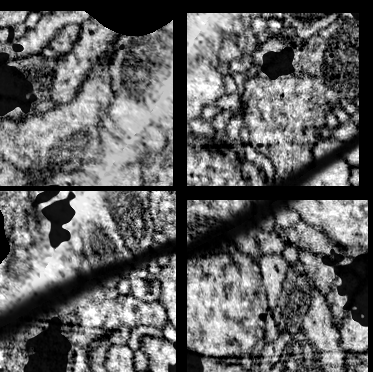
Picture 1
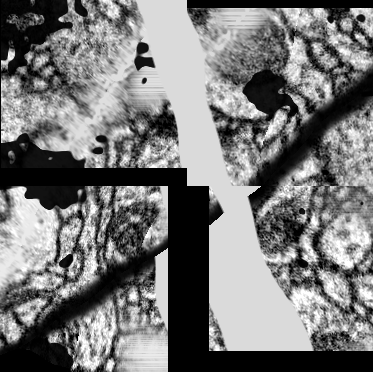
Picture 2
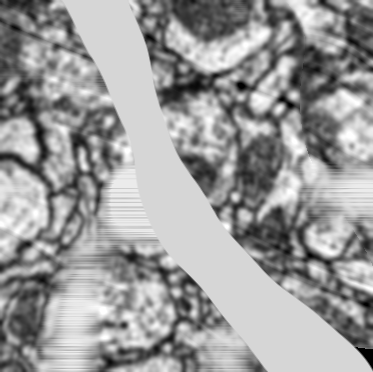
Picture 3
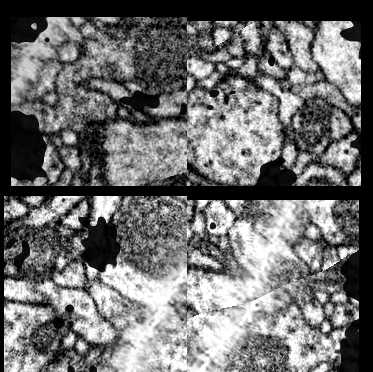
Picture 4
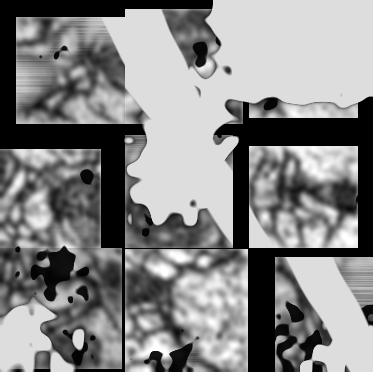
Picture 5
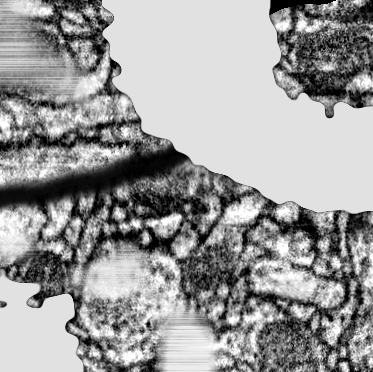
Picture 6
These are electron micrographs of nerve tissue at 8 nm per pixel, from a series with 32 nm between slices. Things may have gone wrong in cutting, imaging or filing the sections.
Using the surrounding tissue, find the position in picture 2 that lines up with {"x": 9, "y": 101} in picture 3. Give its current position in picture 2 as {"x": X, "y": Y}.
{"x": 46, "y": 72}

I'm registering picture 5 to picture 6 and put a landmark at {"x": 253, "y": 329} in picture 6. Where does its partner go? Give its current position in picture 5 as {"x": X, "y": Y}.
{"x": 105, "y": 335}

